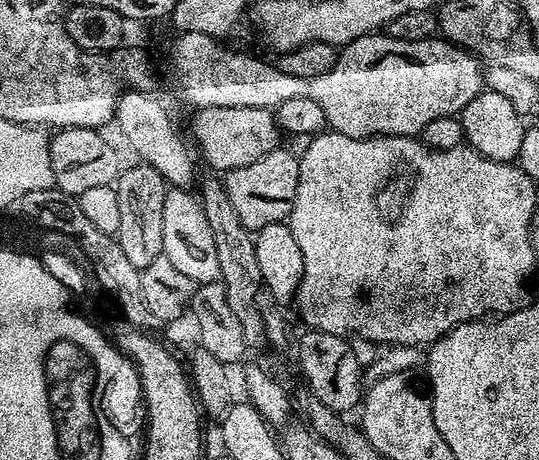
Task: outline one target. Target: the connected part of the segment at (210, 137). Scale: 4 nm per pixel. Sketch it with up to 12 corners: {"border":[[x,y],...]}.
{"border":[[203,108],[193,130],[220,172],[278,149],[273,110]]}

